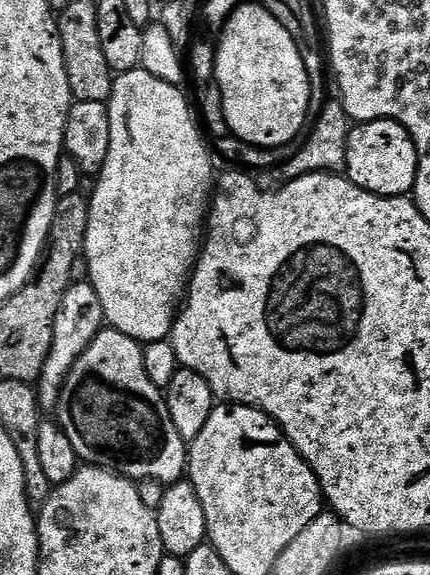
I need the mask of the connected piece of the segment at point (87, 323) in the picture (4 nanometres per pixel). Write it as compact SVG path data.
M86 280L71 283L69 290L66 291L64 302L61 303L60 310L57 312L52 350L49 351L48 360L36 384L38 403L43 409L57 409L58 398L62 393L67 374L71 372L72 366L79 360L80 354L88 348L96 334L102 331L104 325L103 306L100 298L97 297L95 288Z

